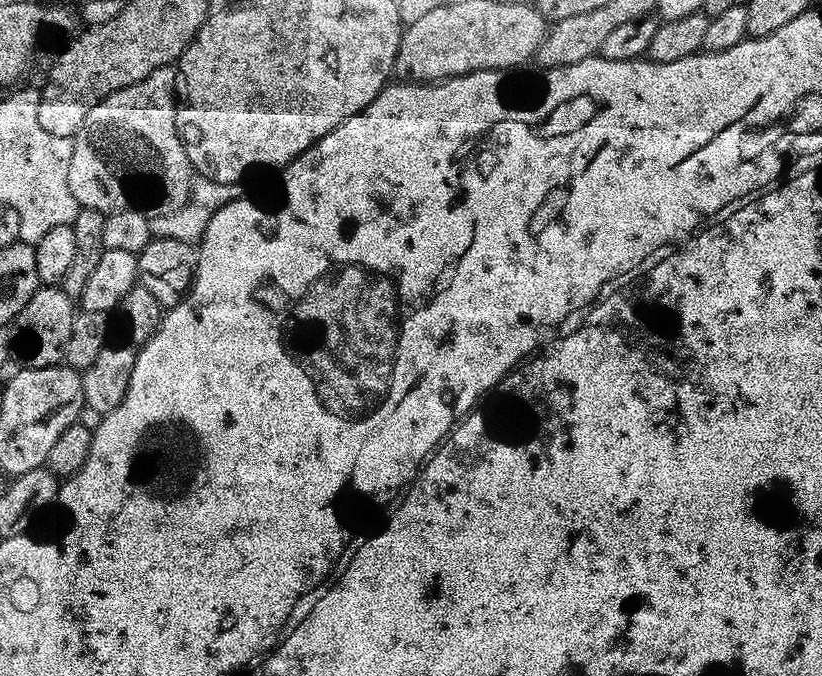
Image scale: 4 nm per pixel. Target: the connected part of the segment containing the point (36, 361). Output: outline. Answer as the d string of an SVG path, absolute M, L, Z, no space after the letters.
M41 286L22 306L10 325L12 347L15 355L20 355L20 364L25 368L49 368L64 360L66 342L70 342L70 326L78 311L73 297L65 294L59 286Z

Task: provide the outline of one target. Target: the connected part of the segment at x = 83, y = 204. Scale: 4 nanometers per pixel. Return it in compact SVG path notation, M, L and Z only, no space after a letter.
M167 64L142 78L142 82L134 82L134 86L126 86L99 100L88 111L72 141L74 154L70 154L68 175L70 194L74 194L81 208L105 214L136 208L139 212L157 217L169 216L188 205L192 196L194 169L176 129L176 96L178 100L178 68L176 64Z

